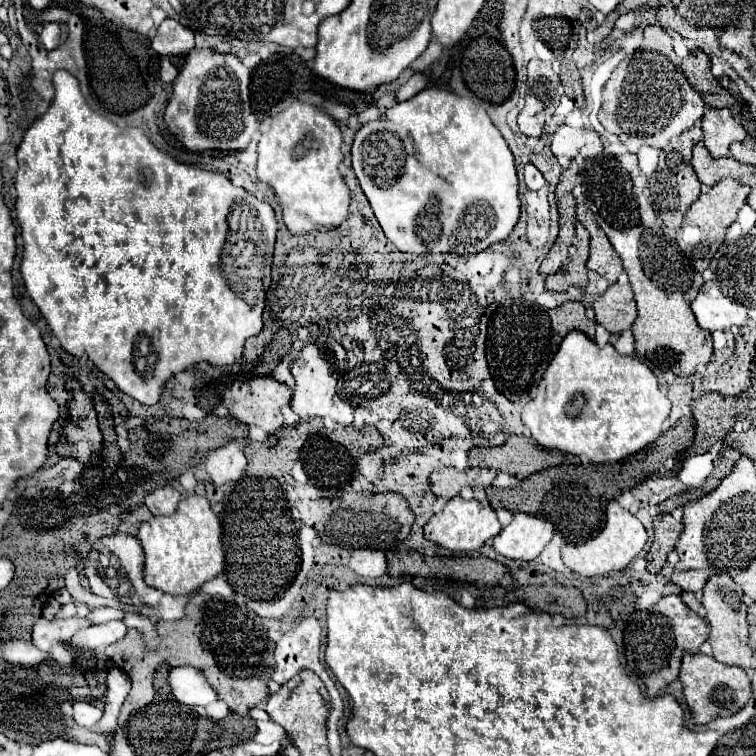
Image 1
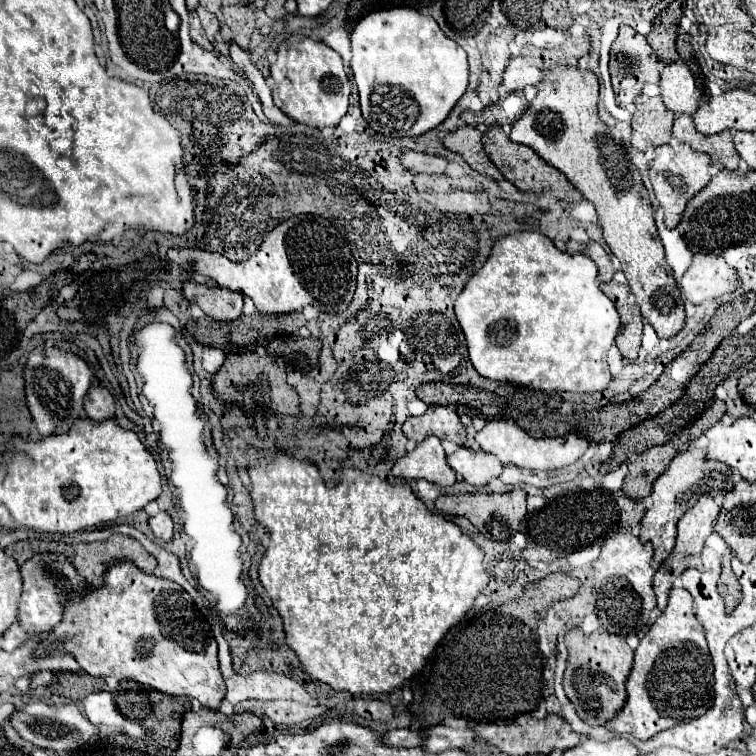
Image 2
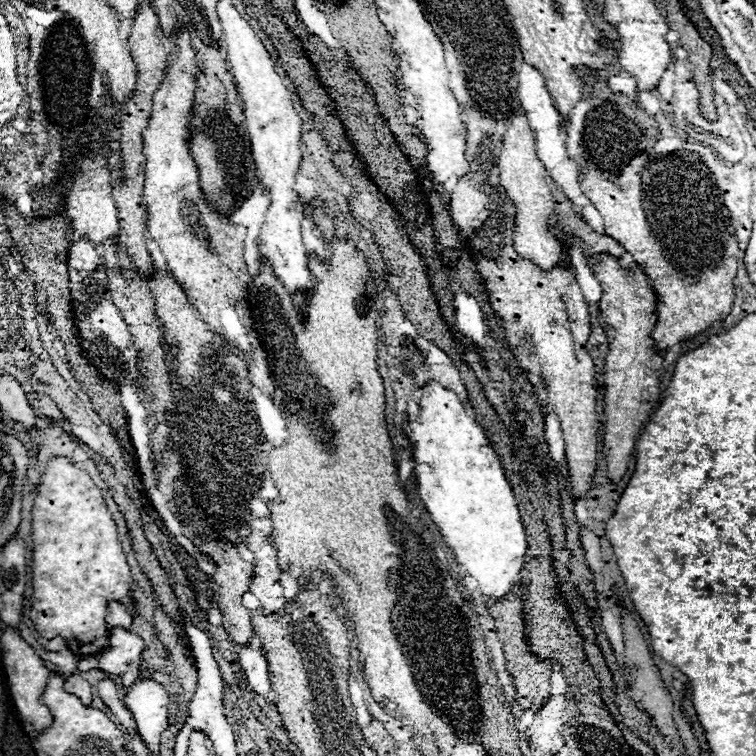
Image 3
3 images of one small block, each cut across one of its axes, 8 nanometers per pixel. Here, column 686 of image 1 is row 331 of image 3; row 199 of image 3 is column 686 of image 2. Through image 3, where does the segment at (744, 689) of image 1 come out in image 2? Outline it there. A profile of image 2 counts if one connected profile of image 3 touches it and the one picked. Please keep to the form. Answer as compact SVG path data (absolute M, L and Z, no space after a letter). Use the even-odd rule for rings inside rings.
M686 588L670 590L666 610L648 628L642 644L636 648L634 666L626 678L626 694L624 708L604 728L618 734L632 734L640 740L698 718L714 704L714 666L704 628L694 616L692 596Z

